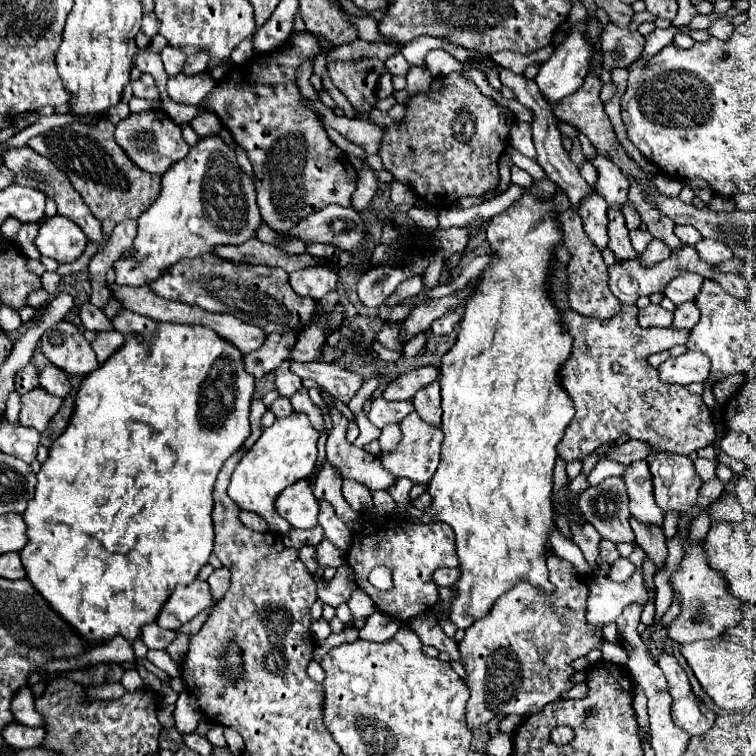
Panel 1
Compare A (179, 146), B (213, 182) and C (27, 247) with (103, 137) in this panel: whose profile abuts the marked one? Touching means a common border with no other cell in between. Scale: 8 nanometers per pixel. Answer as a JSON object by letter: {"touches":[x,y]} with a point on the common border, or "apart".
{"A":{"touches":[129,157]},"B":{"touches":[153,200]},"C":"apart"}

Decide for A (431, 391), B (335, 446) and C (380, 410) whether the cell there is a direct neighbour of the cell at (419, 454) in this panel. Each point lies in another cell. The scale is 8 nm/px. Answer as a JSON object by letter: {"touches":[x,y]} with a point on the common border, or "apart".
{"A":{"touches":[426,420]},"B":{"touches":[386,469]},"C":{"touches":[406,415]}}

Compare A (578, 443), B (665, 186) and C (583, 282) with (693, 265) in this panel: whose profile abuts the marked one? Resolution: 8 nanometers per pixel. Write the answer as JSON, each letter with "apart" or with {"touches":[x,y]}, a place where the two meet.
{"A":{"touches":[628,304]},"B":"apart","C":{"touches":[610,289]}}

